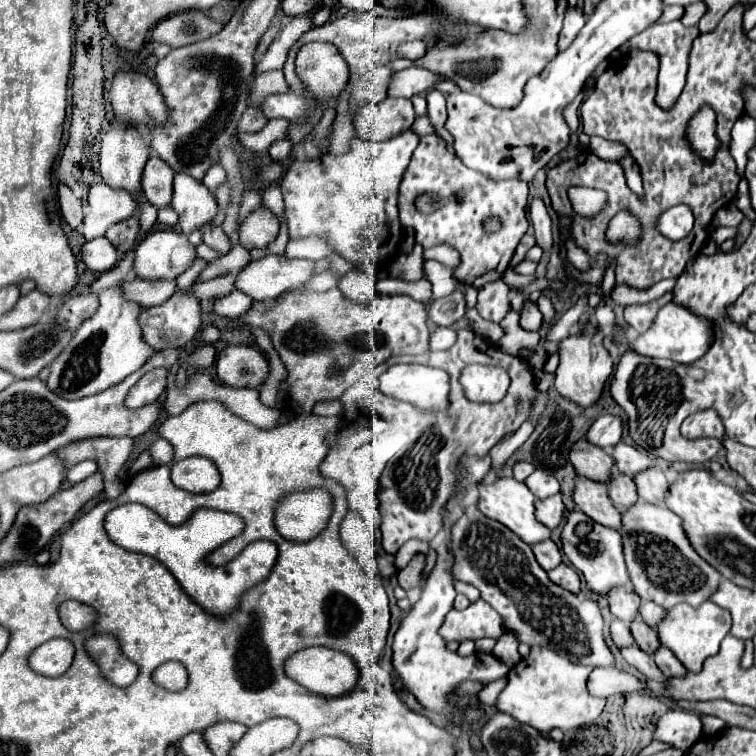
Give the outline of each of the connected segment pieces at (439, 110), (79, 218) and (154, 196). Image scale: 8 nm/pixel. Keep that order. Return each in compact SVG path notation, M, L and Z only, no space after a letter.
M431 89L431 91L425 93L425 99L427 99L427 115L429 115L429 121L431 121L431 125L435 125L437 133L447 141L447 149L451 151L451 135L447 135L447 131L443 129L443 123L445 123L445 117L447 117L445 97L443 97L443 93Z
M59 185L57 189L57 195L59 195L59 207L61 207L61 213L65 217L65 221L69 223L71 229L77 229L81 223L83 223L83 213L81 213L81 199L77 199L73 195L73 191L67 187L67 185Z
M151 157L145 165L143 171L143 191L147 201L157 207L165 209L171 205L171 195L173 195L173 177L175 171L163 163L159 157Z

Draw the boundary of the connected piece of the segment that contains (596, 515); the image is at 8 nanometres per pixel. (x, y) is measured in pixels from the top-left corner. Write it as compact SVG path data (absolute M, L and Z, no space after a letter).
M579 477L575 491L573 491L573 501L593 521L619 529L621 515L615 511L615 507L611 507L605 483L599 483L599 481L593 481L587 477Z

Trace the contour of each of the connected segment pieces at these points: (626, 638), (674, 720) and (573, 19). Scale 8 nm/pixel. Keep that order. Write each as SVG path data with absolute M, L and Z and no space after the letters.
M613 619L613 621L611 621L611 627L609 627L609 631L611 631L611 639L613 639L613 643L615 643L617 647L633 645L631 631L629 631L627 623L623 623L623 621L619 621L619 619Z
M669 709L657 719L653 739L669 743L675 749L687 751L701 737L701 721L697 713L685 709Z
M569 5L565 11L565 23L563 23L563 31L559 35L559 49L569 47L571 41L575 39L575 35L583 29L585 23L585 15L581 9L577 9L575 5Z

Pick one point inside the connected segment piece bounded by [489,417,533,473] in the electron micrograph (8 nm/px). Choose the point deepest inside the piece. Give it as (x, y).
(500, 453)

